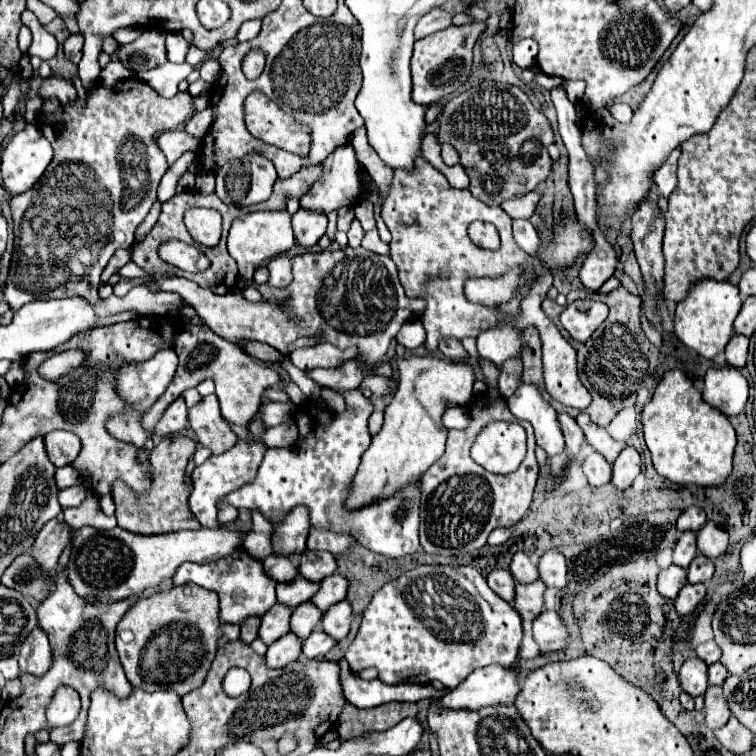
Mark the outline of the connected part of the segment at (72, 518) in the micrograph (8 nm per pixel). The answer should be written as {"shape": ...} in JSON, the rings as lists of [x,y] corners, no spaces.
{"shape":[[[91,489],[87,491],[87,497],[81,505],[63,509],[63,515],[65,515],[65,521],[69,521],[73,529],[81,529],[87,525],[95,529],[113,529],[117,525],[115,517],[107,517],[99,509],[99,497]]]}

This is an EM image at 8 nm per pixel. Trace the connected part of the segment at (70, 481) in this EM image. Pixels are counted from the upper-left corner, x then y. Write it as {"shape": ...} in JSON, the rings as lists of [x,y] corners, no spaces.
{"shape":[[[67,465],[67,467],[57,469],[55,481],[57,481],[57,487],[59,487],[59,489],[65,489],[65,487],[71,487],[71,485],[81,483],[81,475],[79,475],[77,469],[73,469],[71,465]]]}

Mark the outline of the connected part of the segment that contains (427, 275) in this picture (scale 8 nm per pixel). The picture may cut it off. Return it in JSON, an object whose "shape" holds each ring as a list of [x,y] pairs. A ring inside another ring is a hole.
{"shape":[[[417,157],[417,171],[395,171],[391,189],[383,201],[381,219],[393,235],[389,245],[391,259],[397,265],[405,295],[427,301],[421,315],[427,333],[427,349],[437,353],[437,343],[443,337],[477,337],[499,321],[499,311],[475,305],[467,301],[463,293],[463,283],[467,279],[497,277],[527,261],[527,253],[513,239],[511,217],[499,205],[485,205],[467,189],[453,189],[441,171],[423,157]],[[473,221],[487,221],[497,227],[501,239],[499,249],[487,251],[473,245],[467,235],[467,227]]]}

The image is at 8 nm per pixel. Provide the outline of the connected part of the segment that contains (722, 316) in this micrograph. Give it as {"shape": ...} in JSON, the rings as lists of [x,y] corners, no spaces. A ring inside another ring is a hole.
{"shape":[[[701,279],[689,287],[689,293],[683,301],[677,303],[675,309],[675,335],[687,345],[689,349],[697,351],[705,359],[713,359],[719,351],[725,349],[729,339],[733,337],[733,321],[741,309],[739,289],[729,281],[715,281],[715,279]]]}

